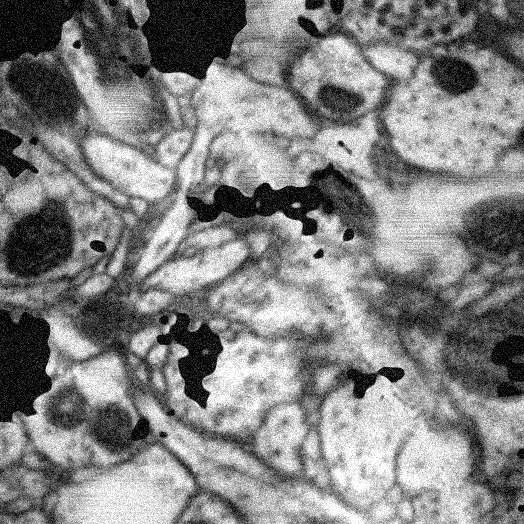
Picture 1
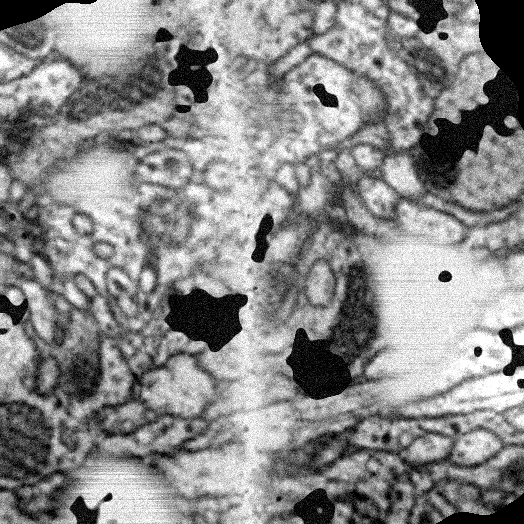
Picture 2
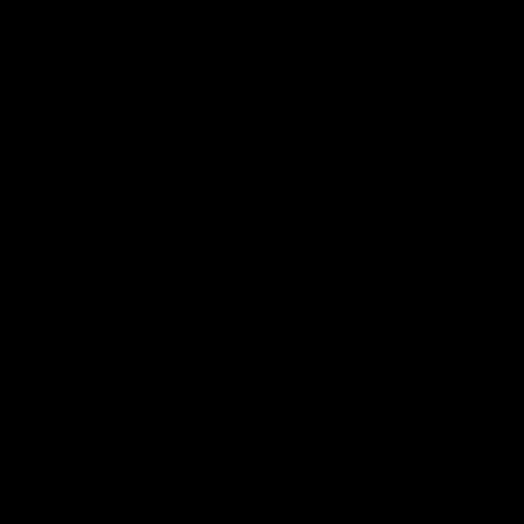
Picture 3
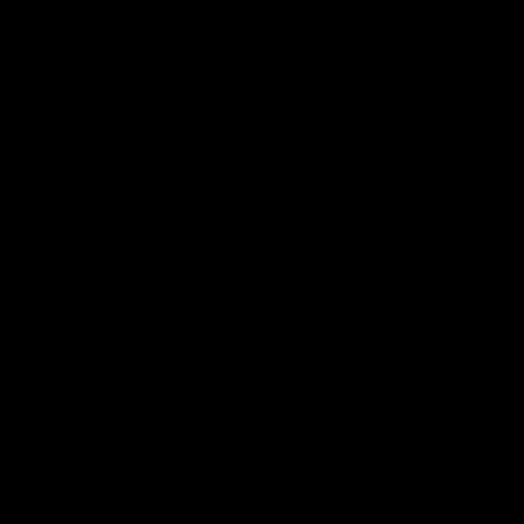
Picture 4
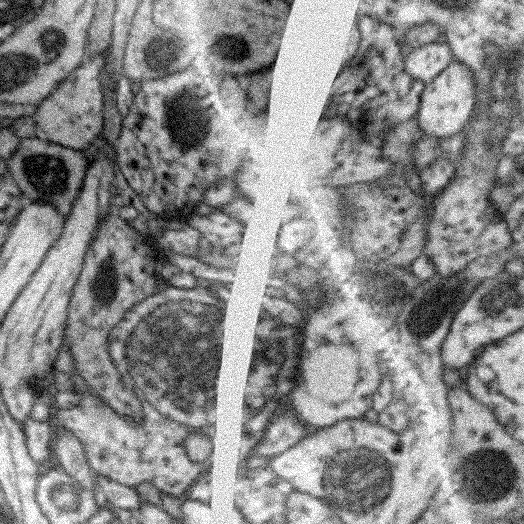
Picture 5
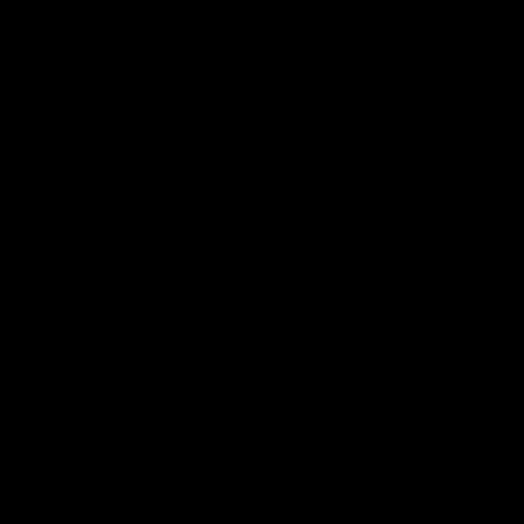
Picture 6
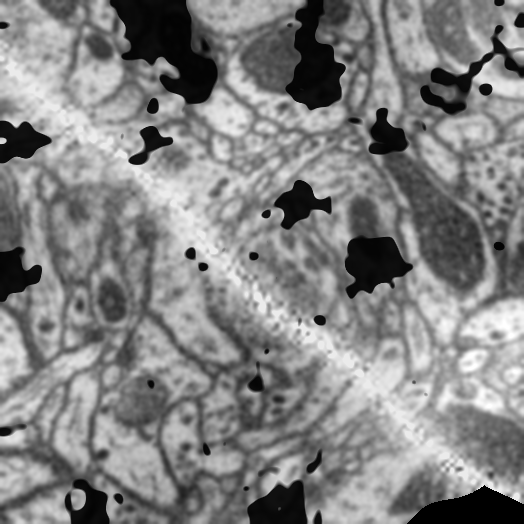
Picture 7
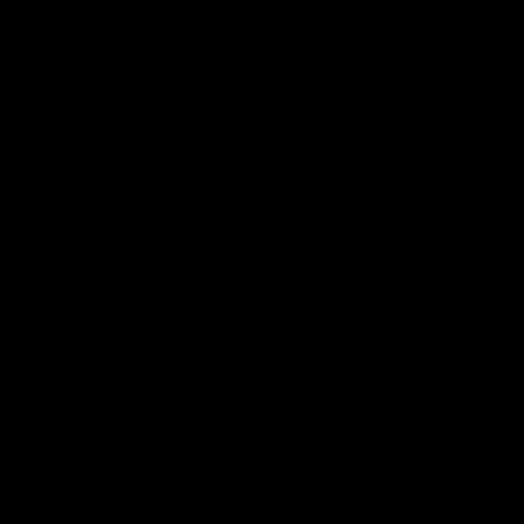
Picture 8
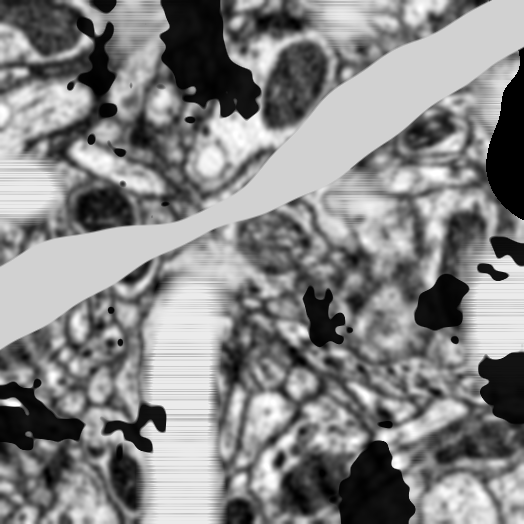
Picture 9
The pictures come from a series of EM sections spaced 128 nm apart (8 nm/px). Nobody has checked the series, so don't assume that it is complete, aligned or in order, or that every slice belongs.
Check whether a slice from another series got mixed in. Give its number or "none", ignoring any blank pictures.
1

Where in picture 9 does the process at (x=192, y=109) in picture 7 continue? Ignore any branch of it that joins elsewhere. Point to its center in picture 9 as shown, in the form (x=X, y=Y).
(x=265, y=415)

